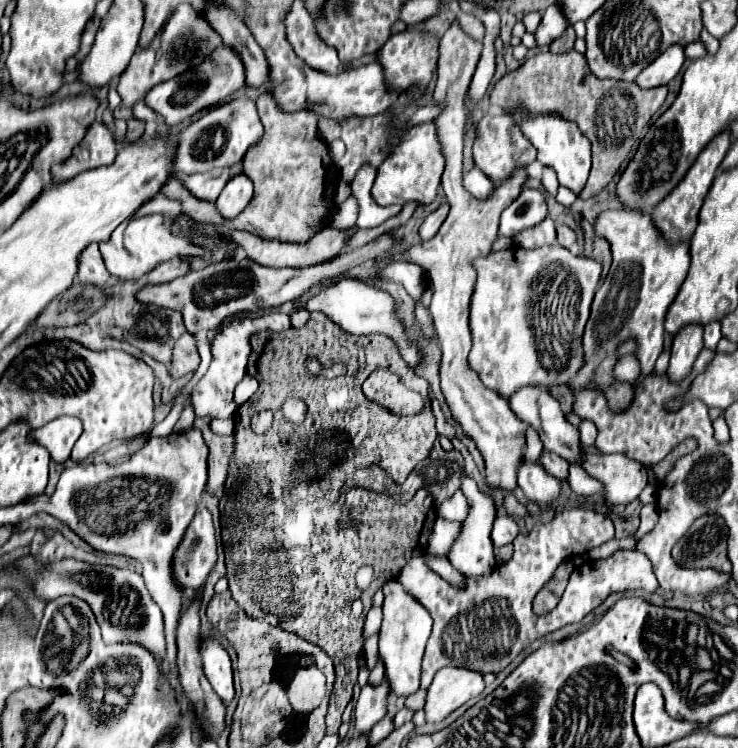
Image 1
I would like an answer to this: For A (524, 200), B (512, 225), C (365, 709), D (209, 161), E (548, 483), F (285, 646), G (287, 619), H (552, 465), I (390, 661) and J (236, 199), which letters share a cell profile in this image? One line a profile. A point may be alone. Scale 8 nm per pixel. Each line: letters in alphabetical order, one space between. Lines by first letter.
A B
C
D
E
F
G
H
I
J

